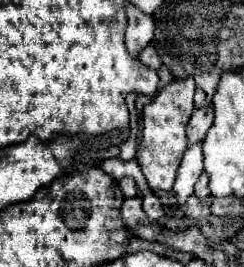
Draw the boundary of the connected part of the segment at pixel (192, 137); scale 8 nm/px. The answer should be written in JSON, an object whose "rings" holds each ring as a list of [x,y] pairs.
{"rings":[[[205,106],[205,108],[195,108],[191,114],[191,120],[187,124],[187,138],[189,144],[201,142],[209,130],[209,126],[213,124],[213,106]]]}

